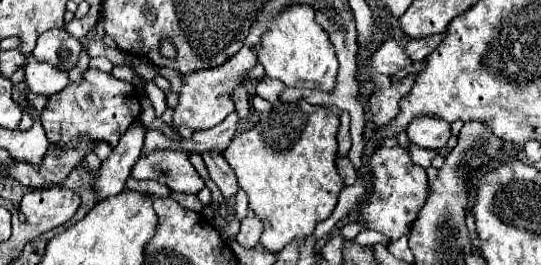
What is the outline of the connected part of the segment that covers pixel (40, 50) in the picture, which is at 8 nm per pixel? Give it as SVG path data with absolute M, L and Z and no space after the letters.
M57 29L57 31L45 31L37 39L33 55L37 57L37 61L47 61L61 69L73 69L79 51L81 51L79 39L67 35L65 29Z

